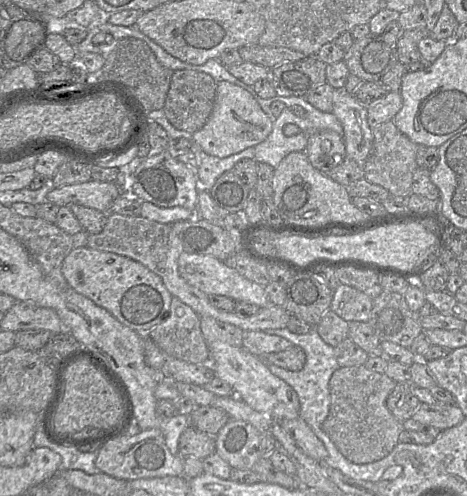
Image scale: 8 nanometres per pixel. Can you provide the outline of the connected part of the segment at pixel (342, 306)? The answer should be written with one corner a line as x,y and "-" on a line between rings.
338,284
334,289
334,296
330,310
347,322
368,322
371,317
373,298
360,290

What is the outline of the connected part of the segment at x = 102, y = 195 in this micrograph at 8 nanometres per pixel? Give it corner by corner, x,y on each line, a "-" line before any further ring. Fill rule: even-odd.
88,182
50,188
47,201
58,207
71,204
82,205
98,211
109,213
113,201
121,194
116,182

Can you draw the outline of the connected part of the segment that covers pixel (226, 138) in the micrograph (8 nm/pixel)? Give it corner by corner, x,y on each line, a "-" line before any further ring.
221,81
217,83
211,115
205,125
192,134
192,140
206,154
223,158
261,143
271,133
272,126
270,117
250,92
228,81

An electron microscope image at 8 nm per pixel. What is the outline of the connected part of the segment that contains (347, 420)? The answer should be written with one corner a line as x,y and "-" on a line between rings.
364,365
339,367
329,381
330,410
322,424
324,432
337,447
342,456
357,465
376,462
387,455
399,443
399,436
405,430
403,423
398,421
387,408
387,399
395,388
396,382
385,373
369,370

